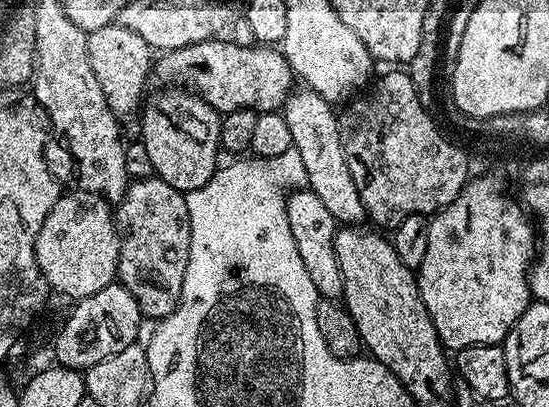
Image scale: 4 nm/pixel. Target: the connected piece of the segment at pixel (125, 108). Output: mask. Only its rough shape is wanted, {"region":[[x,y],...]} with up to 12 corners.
{"region":[[119,21],[89,31],[90,69],[117,120],[135,116],[154,48]]}

